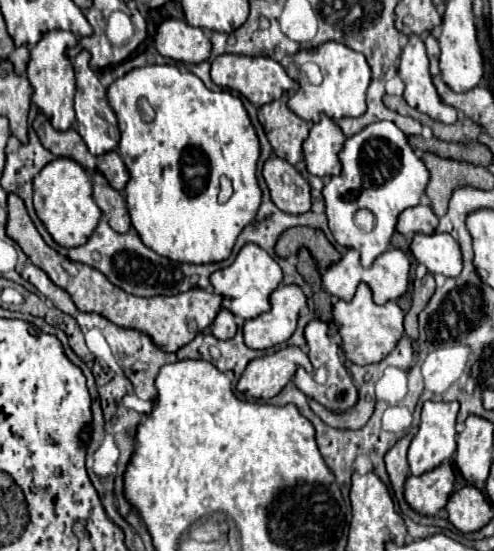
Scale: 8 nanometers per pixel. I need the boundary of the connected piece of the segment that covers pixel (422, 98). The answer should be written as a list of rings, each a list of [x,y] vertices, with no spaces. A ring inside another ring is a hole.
[[[409,36],[399,58],[399,76],[405,82],[403,98],[409,106],[445,124],[453,124],[457,120],[457,110],[441,102],[431,82],[425,44],[419,36]]]

